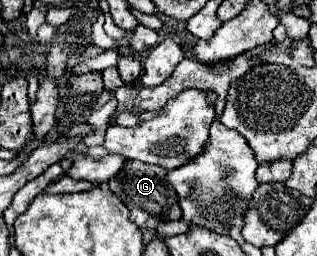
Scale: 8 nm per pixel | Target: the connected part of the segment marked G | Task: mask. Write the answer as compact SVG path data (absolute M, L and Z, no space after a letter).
M134 159L126 161L126 167L122 173L118 173L110 183L110 191L116 193L130 209L130 219L142 229L142 231L156 231L160 223L182 219L182 207L178 203L178 195L174 187L166 181L166 171L158 165L140 163Z

